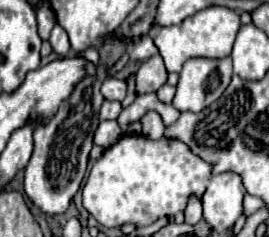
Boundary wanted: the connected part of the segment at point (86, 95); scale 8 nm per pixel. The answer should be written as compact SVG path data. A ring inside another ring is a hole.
M104 42L100 48L100 62L96 64L96 74L92 78L80 80L80 86L76 86L76 90L72 90L68 102L62 102L60 110L44 126L36 126L36 130L34 130L34 154L32 154L32 158L26 166L26 172L24 172L24 192L42 212L46 212L46 214L66 212L72 196L78 192L78 188L84 180L84 174L86 174L86 166L88 166L92 136L94 136L96 126L98 126L98 112L100 112L100 106L104 102L104 98L100 94L100 86L108 78L110 66L114 66L126 50L128 50L128 42Z

